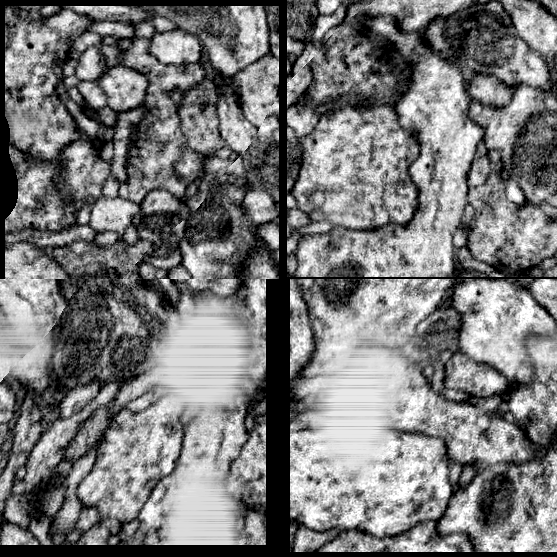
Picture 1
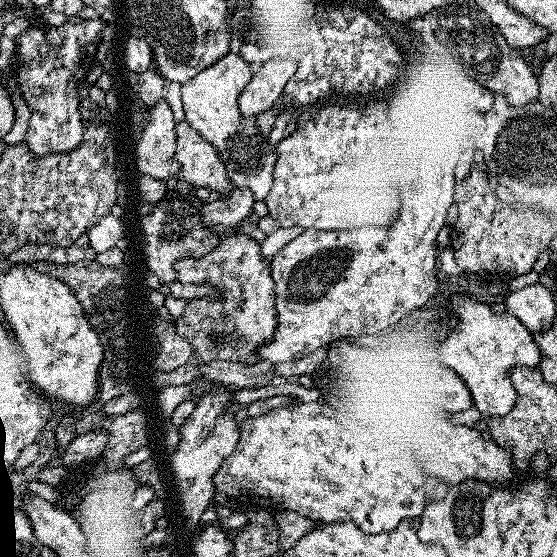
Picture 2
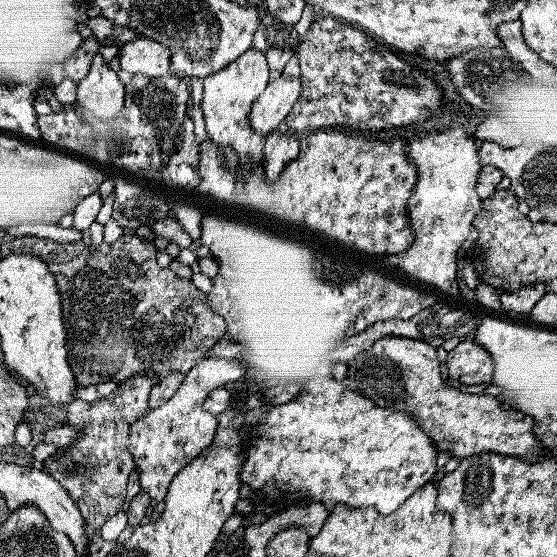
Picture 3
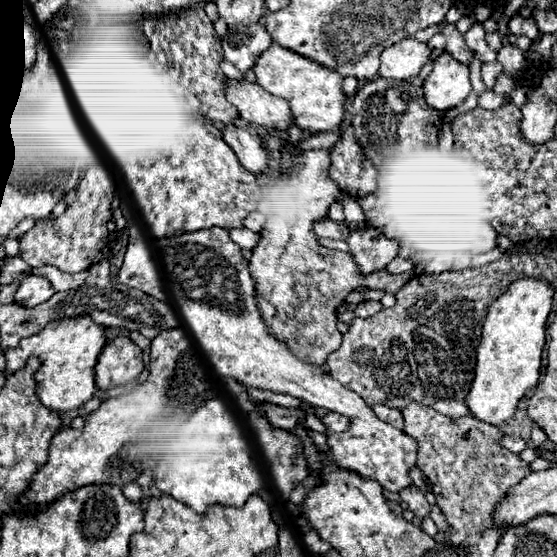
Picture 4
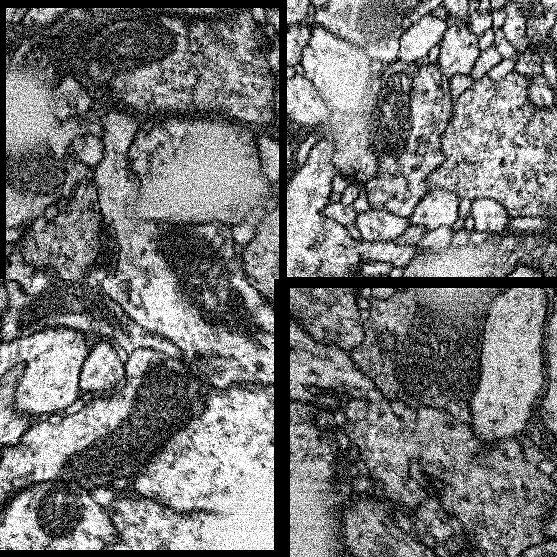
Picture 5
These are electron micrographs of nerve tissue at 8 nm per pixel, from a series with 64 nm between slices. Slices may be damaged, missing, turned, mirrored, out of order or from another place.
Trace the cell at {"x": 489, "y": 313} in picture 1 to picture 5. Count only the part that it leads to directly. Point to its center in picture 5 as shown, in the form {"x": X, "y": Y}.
{"x": 49, "y": 384}

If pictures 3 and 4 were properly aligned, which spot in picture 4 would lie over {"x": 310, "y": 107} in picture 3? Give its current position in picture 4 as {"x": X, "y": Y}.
{"x": 205, "y": 93}

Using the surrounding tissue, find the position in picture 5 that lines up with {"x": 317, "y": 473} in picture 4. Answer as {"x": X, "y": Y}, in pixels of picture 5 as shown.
{"x": 340, "y": 480}

